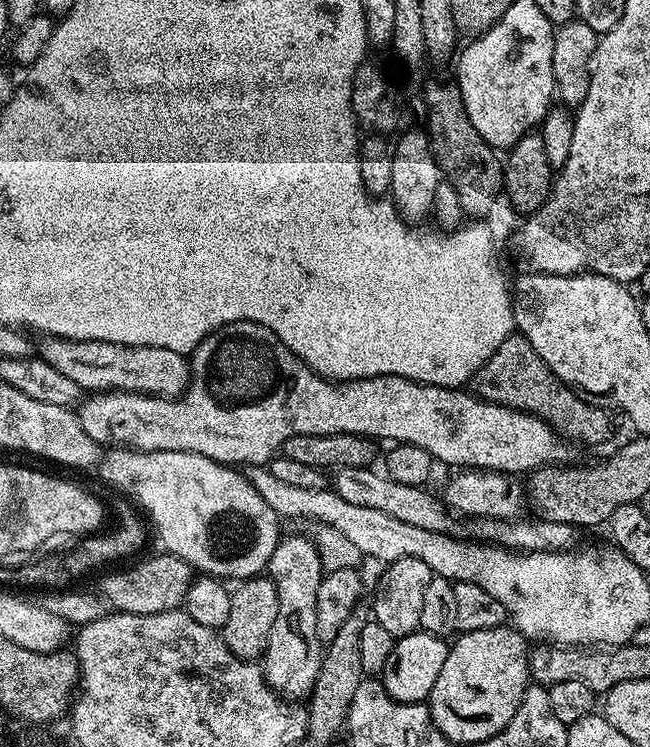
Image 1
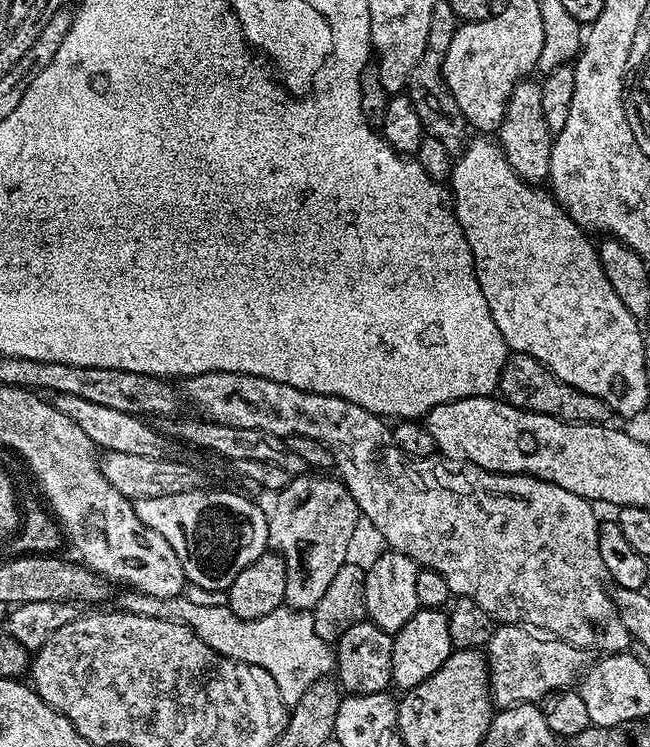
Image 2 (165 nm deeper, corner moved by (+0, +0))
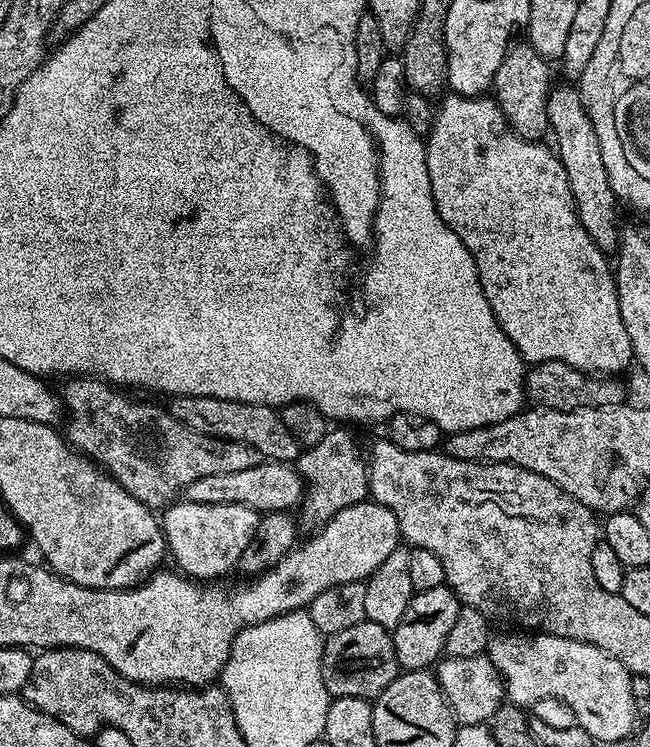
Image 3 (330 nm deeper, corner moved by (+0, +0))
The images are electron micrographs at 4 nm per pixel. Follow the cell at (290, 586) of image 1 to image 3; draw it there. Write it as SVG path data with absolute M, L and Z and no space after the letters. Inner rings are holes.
M336 426L324 435L318 446L303 449L294 467L306 482L306 495L302 501L304 520L311 526L319 526L327 522L343 508L355 504L363 504L369 499L368 465L365 457L360 456L360 448L356 445L356 436L351 427Z

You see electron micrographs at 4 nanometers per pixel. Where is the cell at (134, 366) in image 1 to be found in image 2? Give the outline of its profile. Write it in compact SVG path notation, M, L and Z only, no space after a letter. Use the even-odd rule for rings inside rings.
M236 372L189 376L183 384L183 395L186 400L188 395L201 417L226 426L246 426L275 436L301 436L322 442L334 458L339 479L360 507L361 517L376 527L391 551L406 554L421 568L442 574L453 597L465 596L478 602L500 624L526 624L529 628L547 630L575 648L593 648L600 652L596 654L629 651L632 635L622 622L609 589L604 589L606 573L602 554L598 554L601 521L596 520L592 509L595 507L578 494L570 494L570 490L562 490L562 486L536 476L488 472L476 464L446 460L439 455L427 456L425 460L407 456L394 446L391 427L381 417L354 406L354 402L346 402L346 398L314 394L270 378Z

